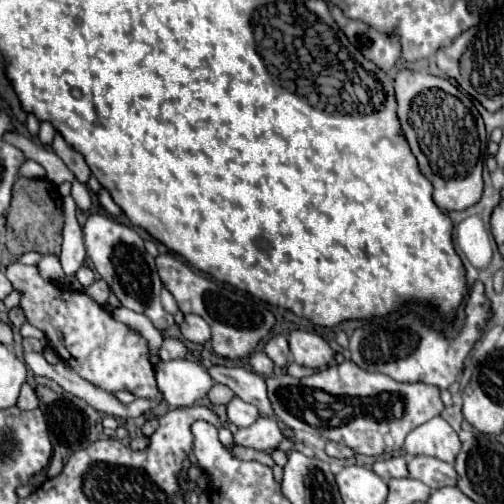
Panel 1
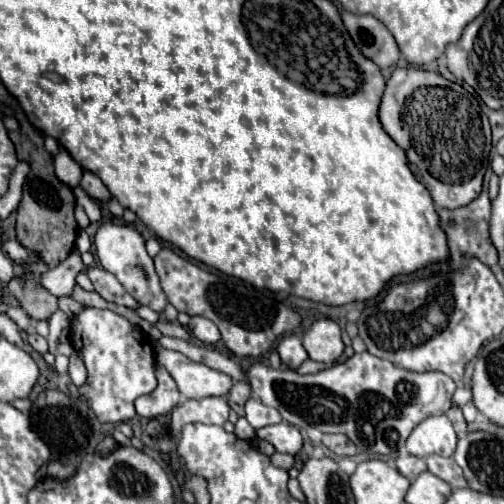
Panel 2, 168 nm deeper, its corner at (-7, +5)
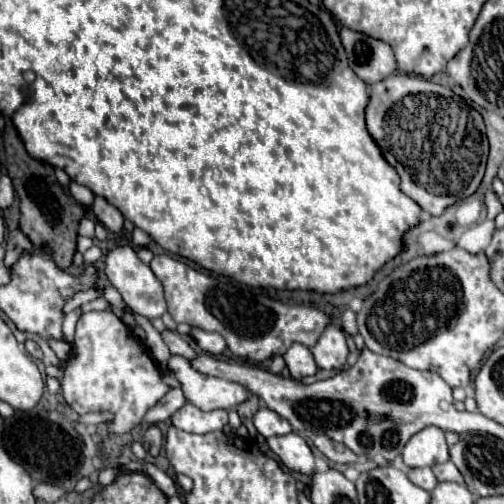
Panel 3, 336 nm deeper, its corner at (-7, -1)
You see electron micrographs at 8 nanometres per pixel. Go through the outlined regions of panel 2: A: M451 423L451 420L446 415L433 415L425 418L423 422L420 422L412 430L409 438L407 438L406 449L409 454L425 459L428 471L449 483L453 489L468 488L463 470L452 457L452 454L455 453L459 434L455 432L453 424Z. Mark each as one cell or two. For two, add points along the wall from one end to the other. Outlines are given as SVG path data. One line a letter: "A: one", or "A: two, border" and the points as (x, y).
A: two, border (451, 457), (433, 453), (424, 458)

